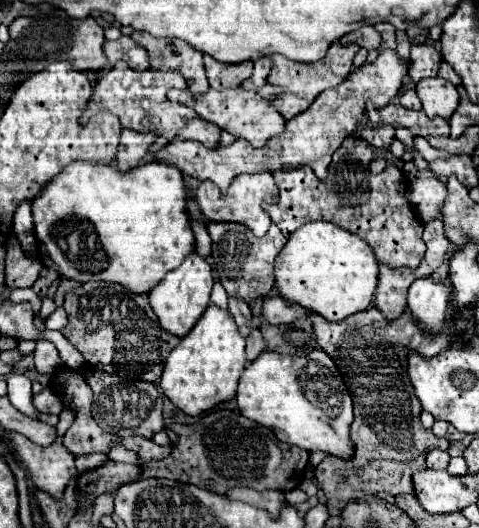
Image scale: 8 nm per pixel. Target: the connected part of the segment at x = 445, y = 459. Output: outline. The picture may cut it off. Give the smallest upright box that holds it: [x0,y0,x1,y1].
[427,450,449,470]

